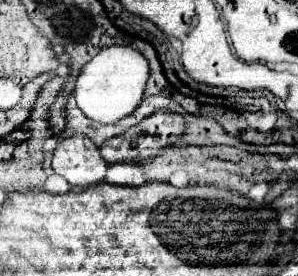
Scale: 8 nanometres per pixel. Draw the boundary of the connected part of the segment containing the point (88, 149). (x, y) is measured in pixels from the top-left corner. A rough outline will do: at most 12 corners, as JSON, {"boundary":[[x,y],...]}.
{"boundary":[[75,134],[59,142],[53,170],[75,188],[105,180],[99,148]]}

